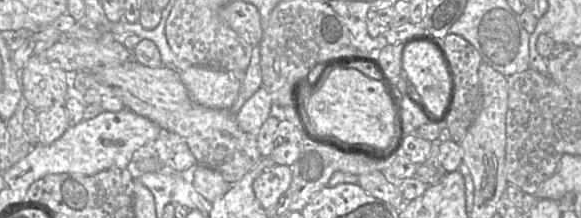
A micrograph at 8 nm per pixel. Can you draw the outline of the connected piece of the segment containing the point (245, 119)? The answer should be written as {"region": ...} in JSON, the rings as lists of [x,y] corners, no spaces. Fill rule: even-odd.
{"region":[[[260,87],[235,116],[238,127],[243,132],[257,137],[261,126],[270,116],[272,104],[268,91],[264,87]]]}

